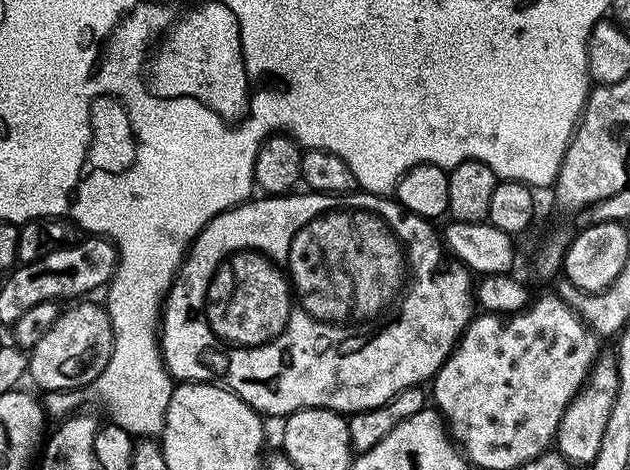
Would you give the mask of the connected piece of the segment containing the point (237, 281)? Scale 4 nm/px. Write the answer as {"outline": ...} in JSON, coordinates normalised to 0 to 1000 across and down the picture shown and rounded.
{"outline":[[[576,413],[538,417],[538,430],[535,417],[471,415],[408,421],[381,443],[368,443],[343,460],[306,513],[275,613],[262,632],[252,700],[256,753],[276,811],[356,811],[363,832],[421,889],[457,889],[475,874],[500,868],[537,881],[587,877],[617,860],[646,830],[679,819],[754,679],[754,596],[737,562],[727,562],[713,543],[683,470],[652,455],[629,423],[605,413],[589,413],[589,438],[614,438],[627,489],[649,515],[662,579],[659,596],[633,596],[614,655],[608,655],[602,672],[579,672],[567,706],[557,702],[557,677],[544,681],[544,689],[538,685],[535,702],[525,702],[490,685],[478,668],[465,677],[456,660],[456,706],[430,715],[443,728],[405,749],[379,745],[383,753],[370,753],[356,785],[344,779],[344,757],[332,745],[332,702],[316,668],[319,647],[329,664],[338,570],[348,562],[351,579],[360,574],[363,587],[348,587],[351,609],[370,609],[386,630],[386,617],[398,617],[398,553],[389,549],[386,528],[437,532],[449,536],[449,549],[462,549],[468,489],[484,481],[510,443],[544,430],[576,430]]]}

